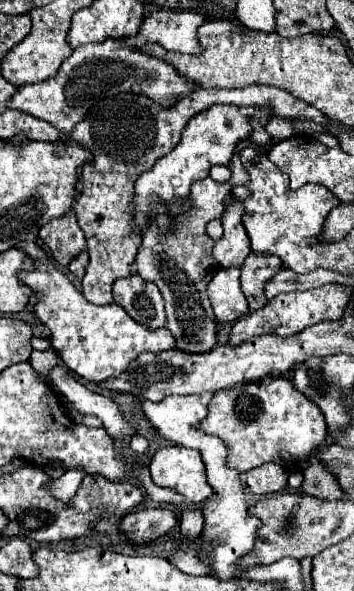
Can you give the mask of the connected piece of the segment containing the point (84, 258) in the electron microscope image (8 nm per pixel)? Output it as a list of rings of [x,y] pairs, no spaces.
[[[82,252],[78,258],[74,258],[74,260],[70,262],[68,270],[70,270],[74,276],[82,278],[82,276],[84,276],[84,272],[86,272],[86,264],[88,264],[88,254],[86,254],[86,252]]]

